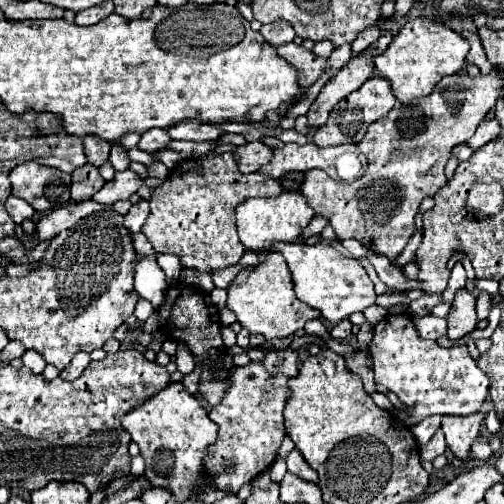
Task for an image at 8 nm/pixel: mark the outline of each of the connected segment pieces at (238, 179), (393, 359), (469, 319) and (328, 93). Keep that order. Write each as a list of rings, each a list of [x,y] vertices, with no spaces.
[[[230,152],[208,154],[194,160],[182,160],[162,186],[154,188],[150,196],[150,216],[142,226],[142,234],[150,240],[156,252],[174,254],[184,268],[198,272],[220,270],[232,266],[244,254],[236,232],[234,208],[250,196],[276,196],[282,192],[278,180],[238,172]]]
[[[412,314],[386,316],[374,326],[374,338],[368,346],[374,362],[376,384],[394,392],[402,404],[412,410],[412,422],[432,414],[468,416],[482,408],[488,396],[490,380],[470,358],[466,346],[444,348],[434,340],[422,340],[414,328]]]
[[[460,288],[456,292],[456,298],[448,314],[448,338],[450,340],[458,340],[476,328],[478,318],[476,318],[474,304],[476,304],[476,296],[470,290]]]
[[[382,32],[382,36],[364,52],[360,52],[358,56],[350,58],[346,66],[342,66],[320,90],[318,98],[312,102],[310,110],[308,110],[308,124],[312,128],[320,128],[326,124],[330,110],[334,108],[336,102],[340,102],[342,98],[346,98],[350,92],[354,92],[356,88],[360,88],[360,84],[364,84],[372,72],[374,72],[374,62],[372,58],[382,54],[388,44],[394,40],[392,34]]]

